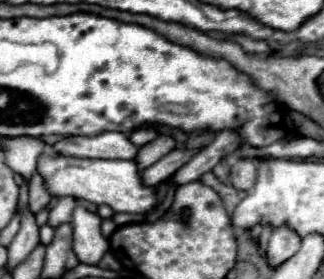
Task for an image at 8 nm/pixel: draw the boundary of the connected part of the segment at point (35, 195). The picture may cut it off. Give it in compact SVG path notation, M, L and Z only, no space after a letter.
M35 172L33 174L33 178L31 178L31 186L29 186L29 208L33 210L33 212L39 212L41 208L45 208L49 202L51 202L51 194L49 194L49 190L45 188L45 180L43 180L43 176L39 174L39 172Z

